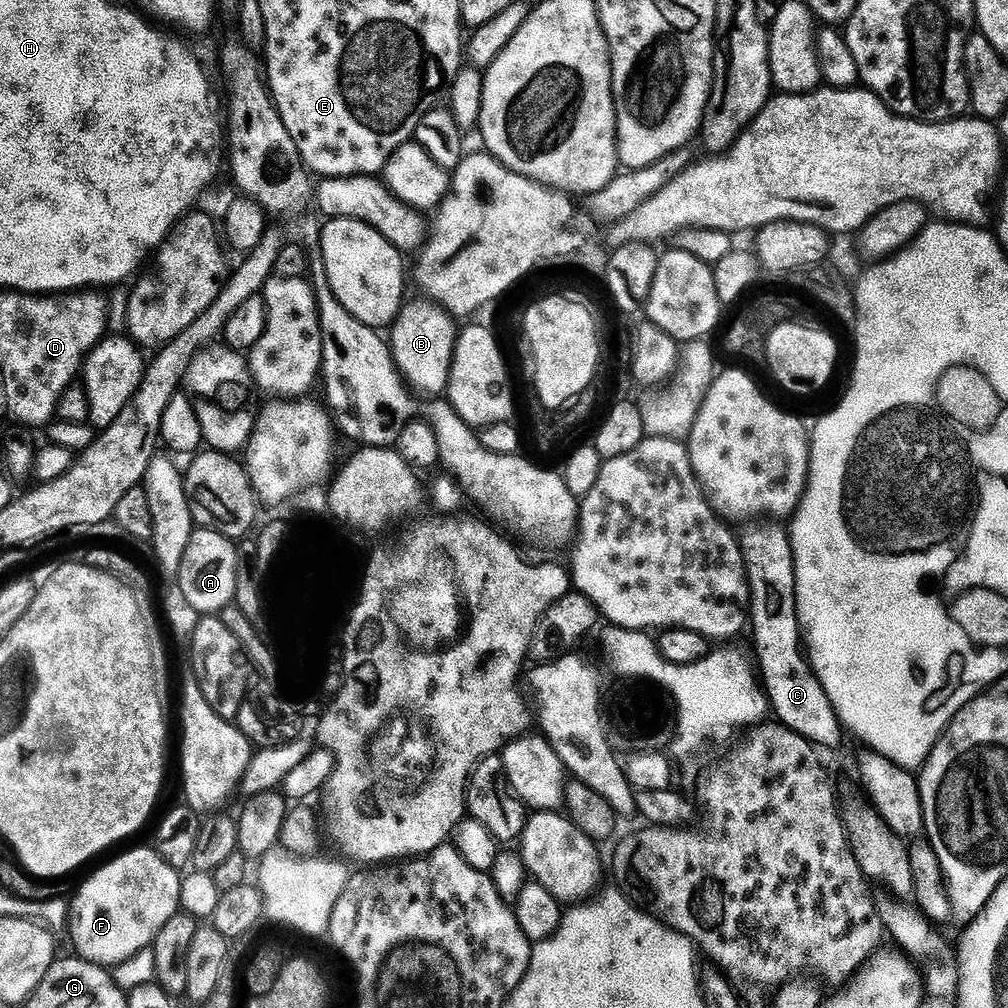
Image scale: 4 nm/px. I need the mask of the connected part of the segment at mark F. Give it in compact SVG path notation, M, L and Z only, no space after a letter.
M151 847L136 848L133 850L133 852L124 852L121 854L120 857L117 858L117 860L112 860L109 862L109 864L102 865L101 868L98 869L97 872L94 873L93 876L90 877L89 880L86 881L85 884L82 885L81 888L77 890L76 897L73 898L72 904L71 904L71 900L70 900L70 907L67 909L67 912L66 912L66 933L68 932L69 938L72 939L73 946L76 947L75 955L77 957L79 957L79 959L81 959L81 960L89 960L91 964L99 964L101 966L119 966L119 965L126 963L126 961L128 959L130 959L131 956L137 956L138 953L143 952L148 949L151 949L152 942L153 942L153 940L155 940L156 935L158 934L158 930L162 930L162 926L166 926L166 922L170 922L170 918L174 918L176 916L176 913L181 911L181 907L180 907L180 882L181 882L181 879L182 879L181 873L179 871L177 871L177 869L171 868L171 866L168 865L168 863L166 861L164 861L164 859L161 858L160 855L157 852L155 852Z

